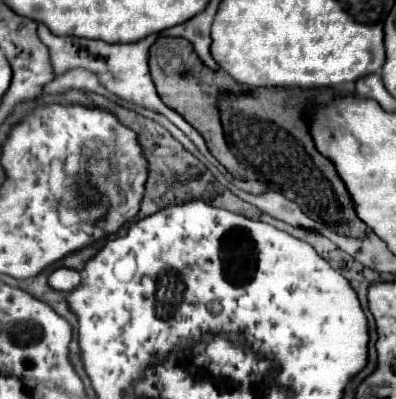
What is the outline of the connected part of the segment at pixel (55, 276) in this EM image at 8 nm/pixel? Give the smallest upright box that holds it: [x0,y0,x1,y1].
[48,267,80,291]

